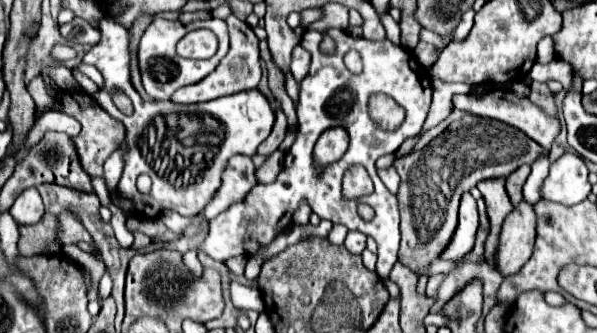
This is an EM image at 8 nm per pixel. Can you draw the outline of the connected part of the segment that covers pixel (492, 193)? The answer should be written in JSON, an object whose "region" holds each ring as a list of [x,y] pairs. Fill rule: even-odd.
{"region":[[[504,177],[502,179],[486,179],[486,181],[478,183],[478,189],[480,189],[480,193],[486,201],[486,209],[488,209],[488,217],[490,217],[490,235],[488,235],[488,241],[486,241],[486,261],[488,263],[494,257],[502,221],[514,209],[504,185],[506,185]]]}

